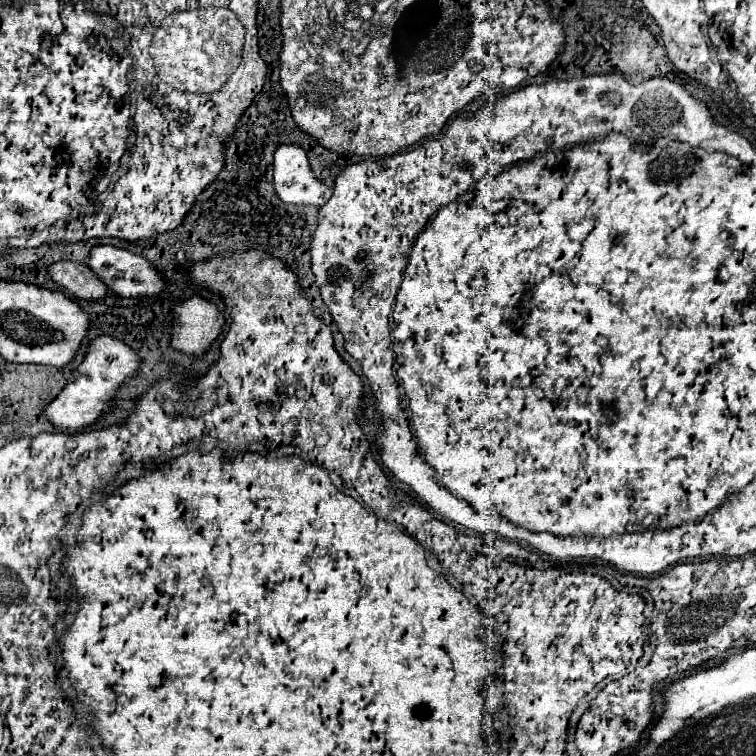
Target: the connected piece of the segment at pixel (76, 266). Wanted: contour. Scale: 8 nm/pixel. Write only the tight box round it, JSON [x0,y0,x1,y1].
[50,262,114,302]

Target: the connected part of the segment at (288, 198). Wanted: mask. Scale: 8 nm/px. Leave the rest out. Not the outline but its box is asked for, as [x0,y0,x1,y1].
[274,144,332,206]

